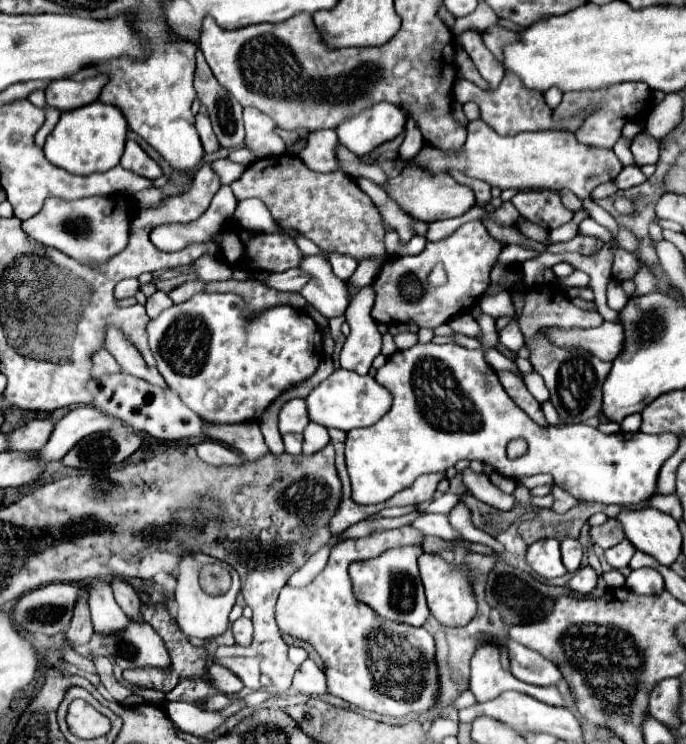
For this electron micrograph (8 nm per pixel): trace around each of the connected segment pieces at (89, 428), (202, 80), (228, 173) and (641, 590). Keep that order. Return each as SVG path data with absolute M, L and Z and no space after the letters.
M80 405L54 425L48 443L36 451L36 459L40 463L60 461L82 437L98 431L108 431L114 425L118 425L116 419L100 413L92 405Z
M196 53L196 77L194 89L198 93L200 103L206 107L212 129L222 147L238 147L244 141L244 125L242 125L242 107L238 101L216 81L204 55Z
M216 159L212 161L212 171L220 177L222 185L230 185L234 179L238 179L244 173L246 165L240 163L232 163L230 159Z
M642 567L628 575L626 587L638 595L652 595L652 593L660 593L664 589L664 579L656 569Z

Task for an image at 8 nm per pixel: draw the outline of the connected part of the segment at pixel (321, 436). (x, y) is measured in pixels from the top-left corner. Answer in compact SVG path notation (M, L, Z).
M310 423L306 429L304 429L304 455L312 455L312 453L318 453L320 449L324 449L324 445L330 443L330 437L328 437L328 429L316 425L316 423Z

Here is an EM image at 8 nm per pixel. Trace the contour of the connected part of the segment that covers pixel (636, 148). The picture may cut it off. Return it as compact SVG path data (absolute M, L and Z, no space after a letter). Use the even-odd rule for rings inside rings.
M638 133L632 141L632 155L636 165L646 165L646 163L658 163L660 157L660 141L654 139L648 133Z

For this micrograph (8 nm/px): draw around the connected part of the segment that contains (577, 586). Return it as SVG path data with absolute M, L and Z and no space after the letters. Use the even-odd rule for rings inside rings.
M582 567L582 569L578 569L578 571L574 573L574 577L570 579L568 585L570 585L574 591L590 593L590 591L596 587L596 579L598 579L598 575L596 575L596 571L594 571L592 567Z

